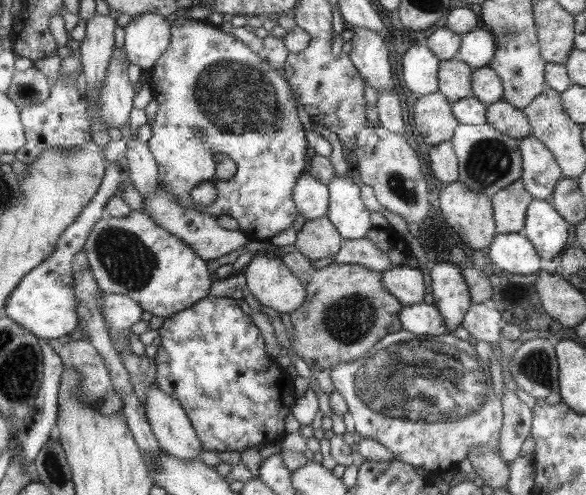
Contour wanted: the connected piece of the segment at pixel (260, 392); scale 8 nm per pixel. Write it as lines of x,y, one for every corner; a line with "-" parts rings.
209,295
187,310
165,318
158,330
161,345
156,358
155,385
172,395
185,409
204,451
243,452
283,440
285,417
295,403
295,391
285,363
267,357
259,329
233,298

